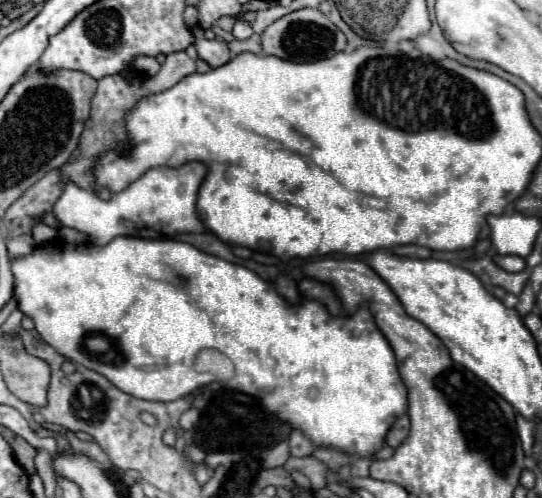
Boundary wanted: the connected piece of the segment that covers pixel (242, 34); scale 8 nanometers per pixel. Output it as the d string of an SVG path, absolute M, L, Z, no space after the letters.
M237 20L235 22L235 26L233 26L233 36L237 38L237 40L247 40L251 34L253 34L253 30L251 30L251 26L245 22L245 20Z

